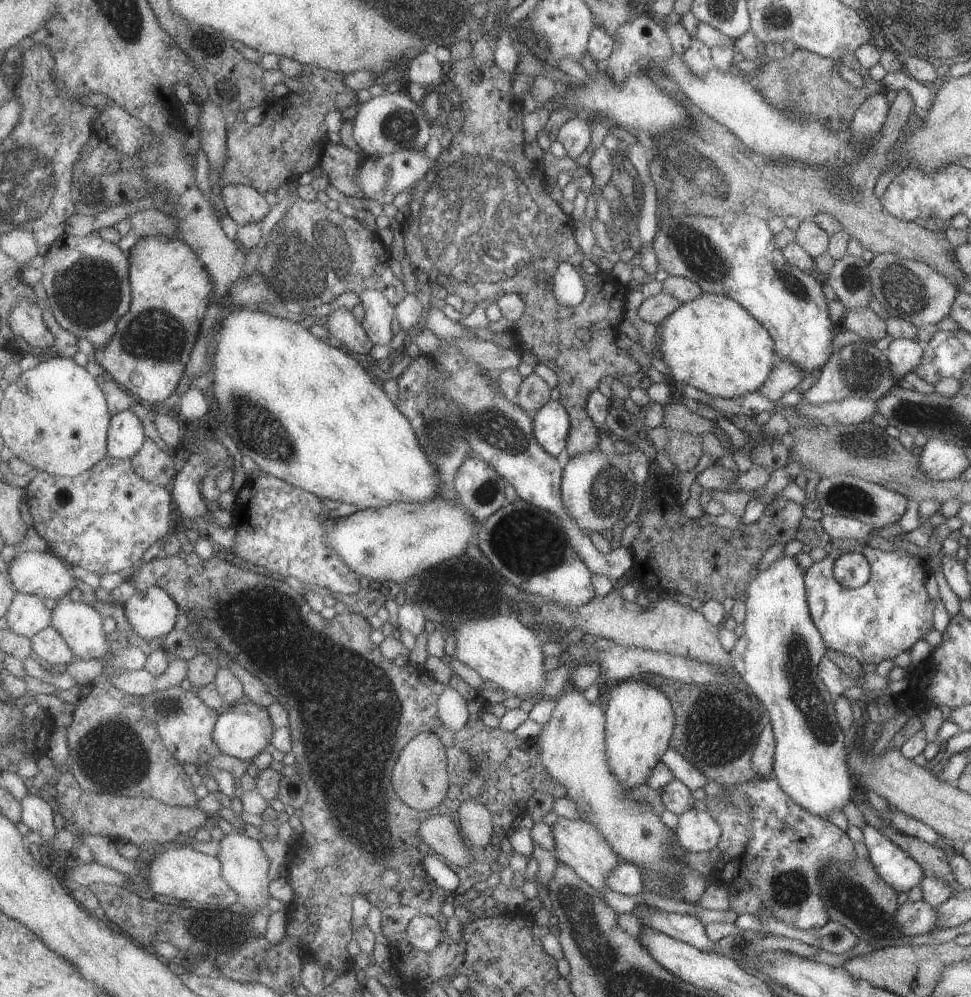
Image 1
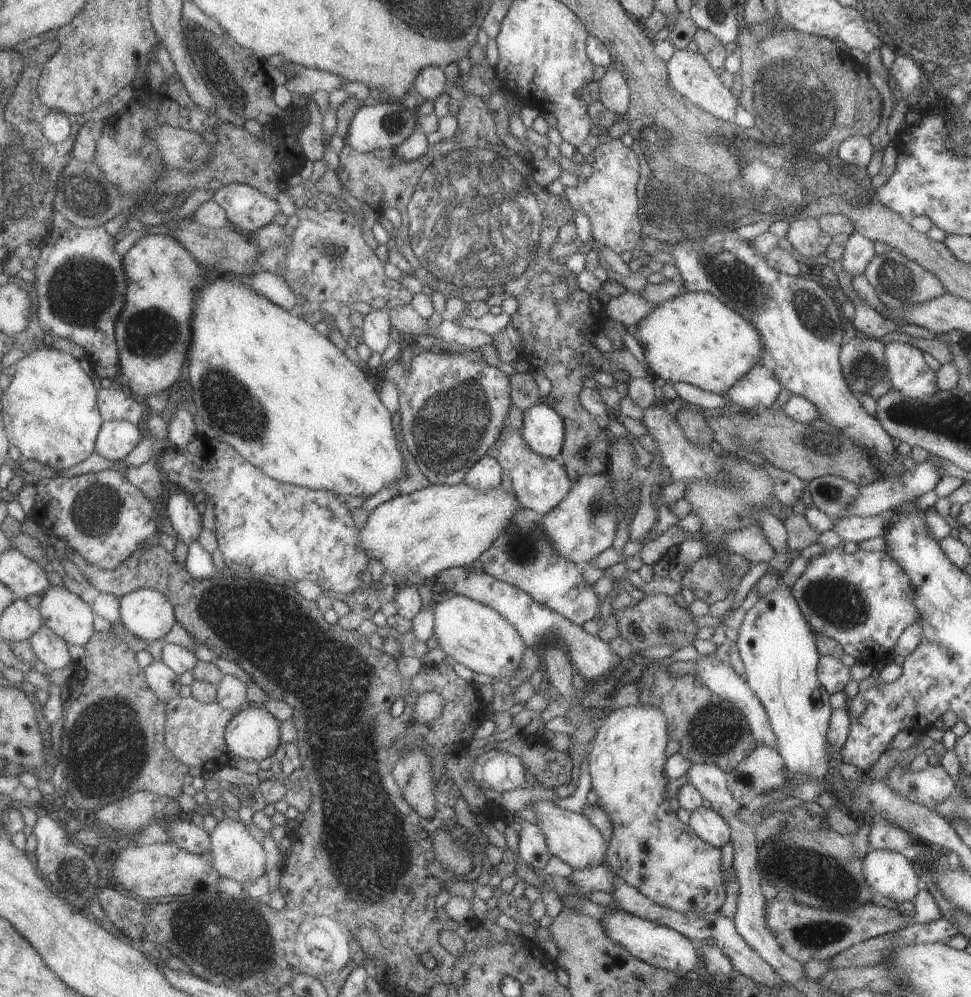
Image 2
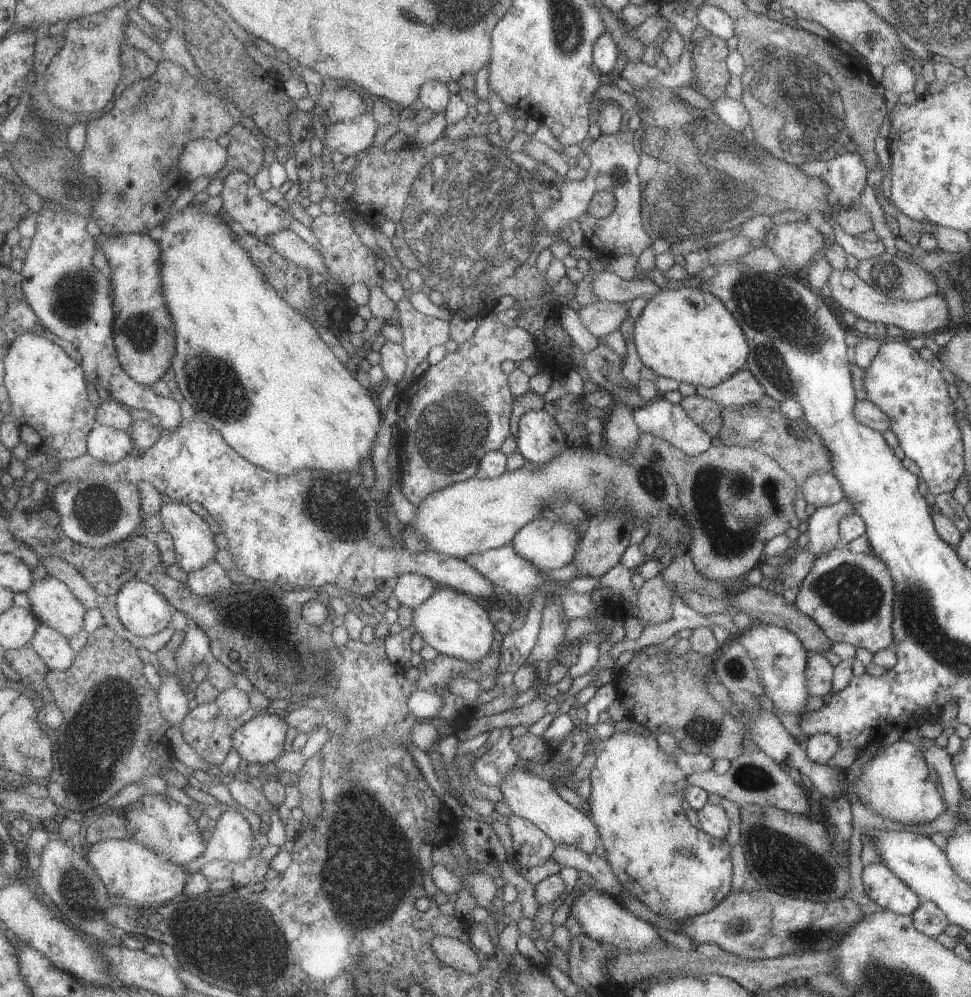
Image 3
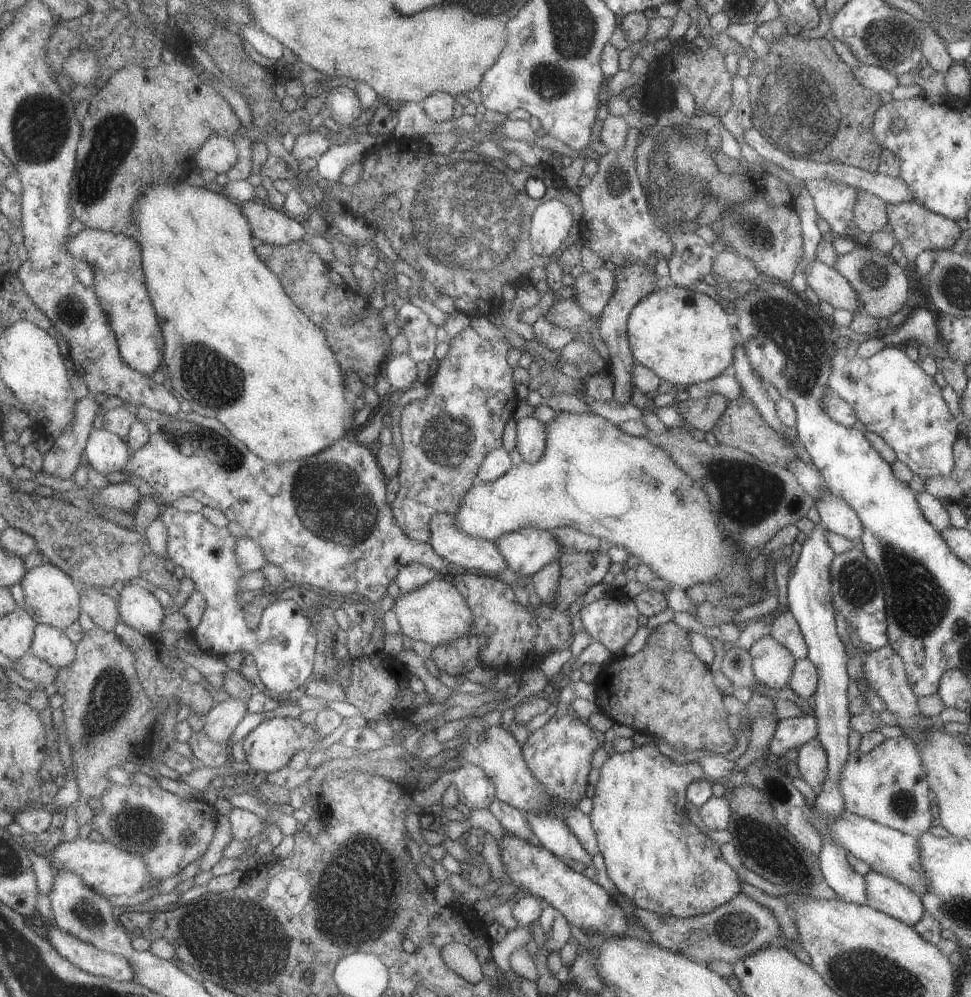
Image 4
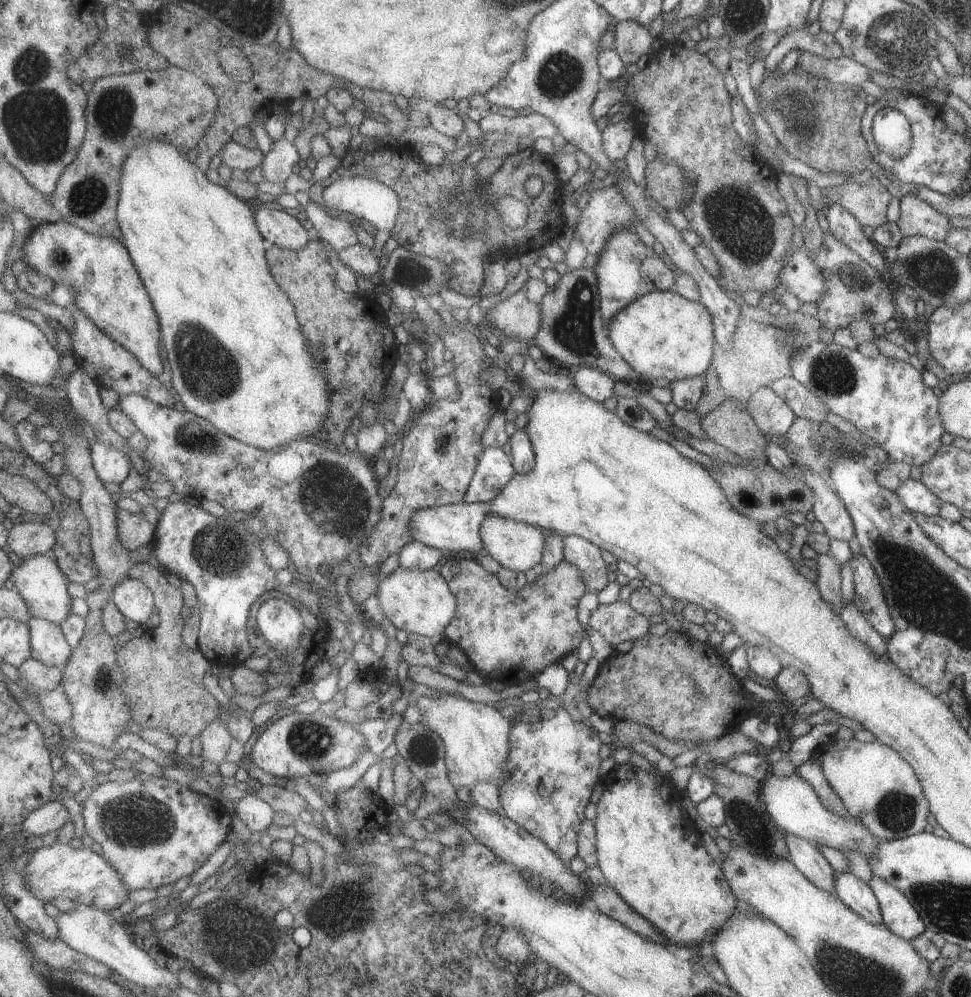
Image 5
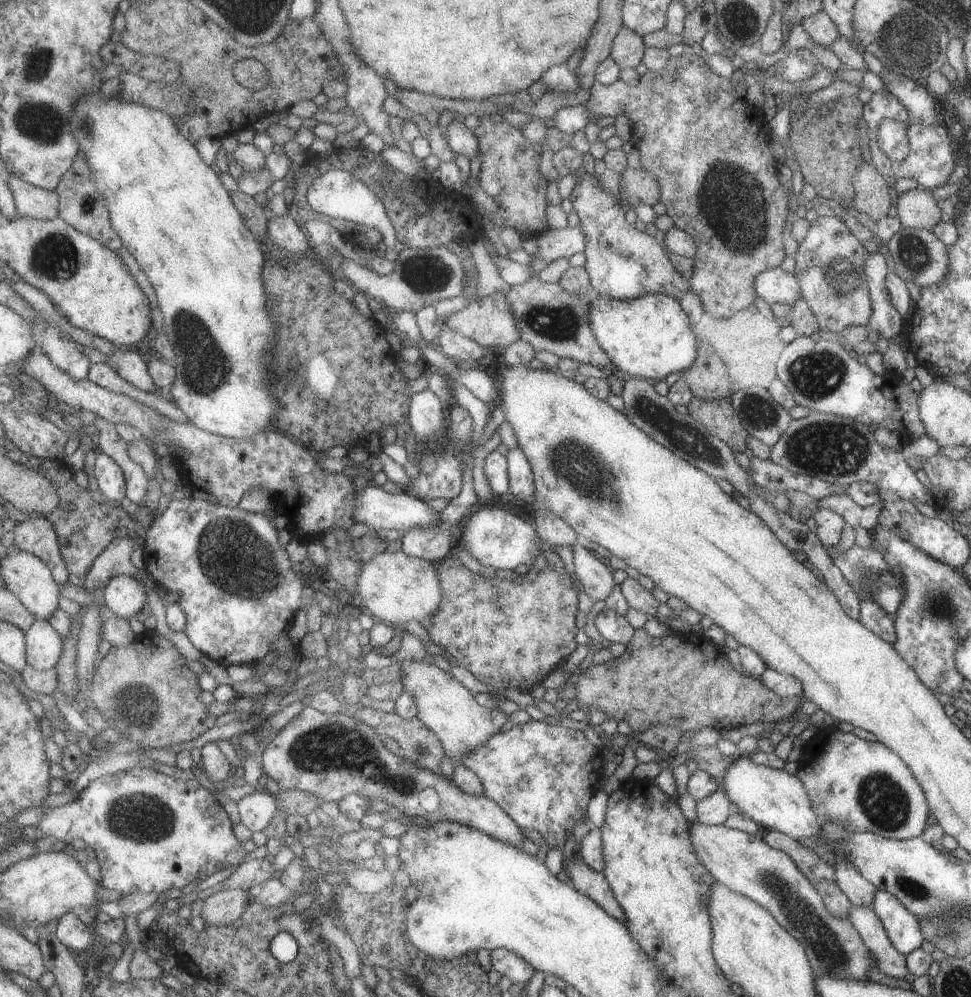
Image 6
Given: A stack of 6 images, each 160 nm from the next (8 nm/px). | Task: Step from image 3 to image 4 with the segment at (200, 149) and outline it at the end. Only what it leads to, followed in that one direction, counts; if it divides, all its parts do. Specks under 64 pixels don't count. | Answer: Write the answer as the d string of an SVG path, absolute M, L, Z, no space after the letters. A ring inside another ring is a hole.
M215 135L205 143L205 146L200 150L196 159L201 170L206 168L217 174L228 173L237 162L239 162L238 148L233 139L221 135Z

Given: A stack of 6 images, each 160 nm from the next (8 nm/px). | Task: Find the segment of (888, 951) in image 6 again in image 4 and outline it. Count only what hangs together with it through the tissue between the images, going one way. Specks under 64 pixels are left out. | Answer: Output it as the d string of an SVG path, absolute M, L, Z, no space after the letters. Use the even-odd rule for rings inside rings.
M830 840L822 841L821 850L816 856L822 880L842 901L865 905L867 897L864 878L851 867L846 856L843 847Z

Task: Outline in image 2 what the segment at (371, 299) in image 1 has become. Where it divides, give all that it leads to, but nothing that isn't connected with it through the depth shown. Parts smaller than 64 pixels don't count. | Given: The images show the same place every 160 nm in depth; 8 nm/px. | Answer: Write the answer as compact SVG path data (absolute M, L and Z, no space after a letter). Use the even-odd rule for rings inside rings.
M372 309L364 317L359 335L372 351L383 354L393 342L391 332L393 332L393 323L389 312L383 309Z

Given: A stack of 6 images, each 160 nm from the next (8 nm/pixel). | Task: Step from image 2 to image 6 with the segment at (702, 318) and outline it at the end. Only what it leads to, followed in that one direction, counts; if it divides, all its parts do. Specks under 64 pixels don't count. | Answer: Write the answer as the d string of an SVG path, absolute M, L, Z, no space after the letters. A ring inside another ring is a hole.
M590 292L588 325L600 349L610 360L611 368L622 377L639 377L650 382L664 379L671 372L684 372L696 355L697 336L678 300L659 293L649 293L631 300L617 300Z

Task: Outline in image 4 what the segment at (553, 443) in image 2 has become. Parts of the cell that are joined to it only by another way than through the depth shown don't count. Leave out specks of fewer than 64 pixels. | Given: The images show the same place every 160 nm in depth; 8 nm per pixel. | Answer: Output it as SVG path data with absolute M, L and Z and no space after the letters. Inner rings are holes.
M525 417L516 422L515 448L522 462L535 464L542 455L545 446L544 426L540 420Z

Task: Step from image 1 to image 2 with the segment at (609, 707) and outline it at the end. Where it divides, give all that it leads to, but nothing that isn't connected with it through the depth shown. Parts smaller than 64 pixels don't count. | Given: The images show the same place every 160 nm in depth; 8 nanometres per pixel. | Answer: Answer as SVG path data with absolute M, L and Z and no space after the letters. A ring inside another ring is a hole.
M639 702L632 707L622 707L609 713L603 720L599 721L596 728L592 748L590 750L588 771L590 772L591 789L597 795L596 805L607 814L609 822L612 826L612 835L610 837L608 847L605 851L605 865L619 878L622 878L629 886L638 890L643 896L646 896L652 903L658 904L663 908L674 910L678 913L714 913L719 911L719 907L725 900L725 882L726 875L721 872L721 852L720 848L711 846L708 842L701 840L693 829L685 823L681 823L675 813L669 809L669 799L665 793L668 778L664 773L666 754L664 750L668 743L667 725L662 712L655 707L641 705Z

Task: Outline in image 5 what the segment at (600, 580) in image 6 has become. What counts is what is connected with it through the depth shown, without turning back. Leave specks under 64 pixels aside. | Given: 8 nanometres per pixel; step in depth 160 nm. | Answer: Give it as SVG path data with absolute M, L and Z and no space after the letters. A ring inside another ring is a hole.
M564 535L563 548L564 559L572 564L582 578L584 588L587 592L597 594L602 588L607 586L607 565L601 559L600 548L587 542L584 538L575 535Z

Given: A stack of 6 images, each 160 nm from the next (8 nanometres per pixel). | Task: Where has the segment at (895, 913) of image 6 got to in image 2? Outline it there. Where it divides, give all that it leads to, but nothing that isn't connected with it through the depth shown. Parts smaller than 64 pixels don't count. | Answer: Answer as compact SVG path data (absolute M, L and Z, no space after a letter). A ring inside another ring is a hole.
M871 849L864 856L862 871L874 892L889 897L897 904L913 900L921 886L906 853Z

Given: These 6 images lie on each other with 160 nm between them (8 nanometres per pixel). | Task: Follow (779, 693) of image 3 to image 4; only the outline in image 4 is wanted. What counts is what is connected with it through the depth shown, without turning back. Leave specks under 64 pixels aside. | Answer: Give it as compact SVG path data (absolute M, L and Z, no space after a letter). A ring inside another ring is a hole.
M767 635L755 641L748 649L752 673L759 684L771 688L786 686L795 658L784 646Z

